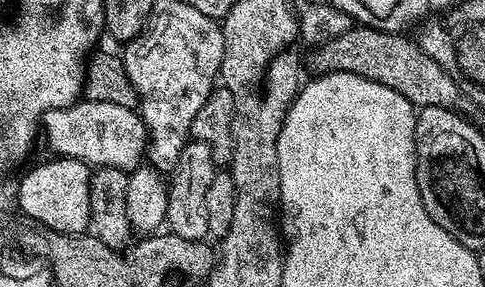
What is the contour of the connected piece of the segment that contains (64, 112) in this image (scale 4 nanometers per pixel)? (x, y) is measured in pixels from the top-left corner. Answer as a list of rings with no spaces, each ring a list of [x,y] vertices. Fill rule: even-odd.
[[[79,100],[72,106],[49,110],[42,115],[40,126],[55,155],[75,158],[91,168],[111,166],[129,172],[143,165],[148,150],[146,125],[133,106]]]

